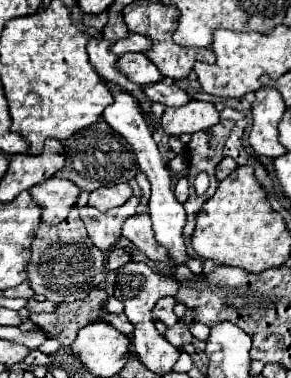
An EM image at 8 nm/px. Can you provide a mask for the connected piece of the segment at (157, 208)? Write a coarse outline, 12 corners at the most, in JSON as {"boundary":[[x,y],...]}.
{"boundary":[[105,81],[113,105],[103,119],[133,149],[151,181],[155,239],[187,263],[183,205],[171,189],[139,101]]}

